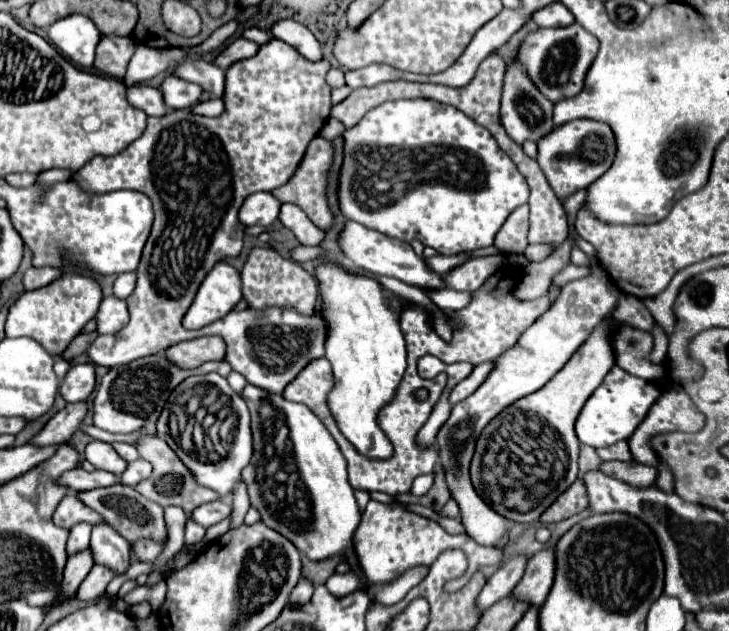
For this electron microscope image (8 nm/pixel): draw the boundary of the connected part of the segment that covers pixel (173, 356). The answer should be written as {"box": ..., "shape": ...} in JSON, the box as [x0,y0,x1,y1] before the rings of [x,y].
{"box":[166,336,226,368],"shape":[[[202,336],[168,348],[166,356],[180,368],[198,368],[210,360],[224,360],[226,344],[220,336]]]}

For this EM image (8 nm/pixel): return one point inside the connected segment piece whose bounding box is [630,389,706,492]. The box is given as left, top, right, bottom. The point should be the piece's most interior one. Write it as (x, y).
(673, 410)

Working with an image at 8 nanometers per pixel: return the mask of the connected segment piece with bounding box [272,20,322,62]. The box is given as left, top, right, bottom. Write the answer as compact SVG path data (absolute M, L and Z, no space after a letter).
M280 20L278 24L274 24L272 34L276 38L288 42L292 48L296 48L306 60L316 62L322 58L320 42L314 38L314 34L306 26L298 24L294 20Z

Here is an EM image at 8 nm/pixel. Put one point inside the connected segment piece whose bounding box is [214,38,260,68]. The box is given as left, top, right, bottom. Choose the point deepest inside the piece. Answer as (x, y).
(239, 49)

